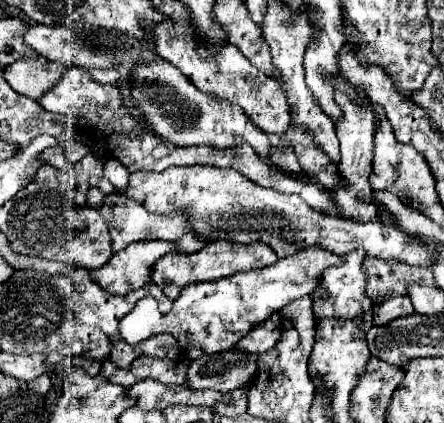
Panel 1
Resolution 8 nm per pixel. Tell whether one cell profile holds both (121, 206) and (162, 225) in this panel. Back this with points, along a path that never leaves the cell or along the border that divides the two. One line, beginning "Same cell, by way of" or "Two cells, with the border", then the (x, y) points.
Same cell, by way of (142, 220)

